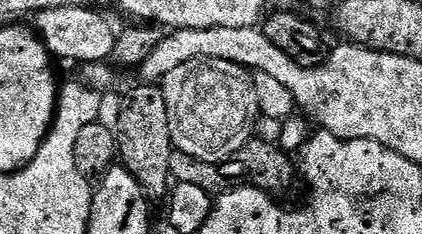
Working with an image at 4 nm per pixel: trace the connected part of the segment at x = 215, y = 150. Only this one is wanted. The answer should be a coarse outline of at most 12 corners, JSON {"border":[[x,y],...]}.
{"border":[[221,58],[163,76],[174,151],[220,165],[256,135],[255,76]]}

